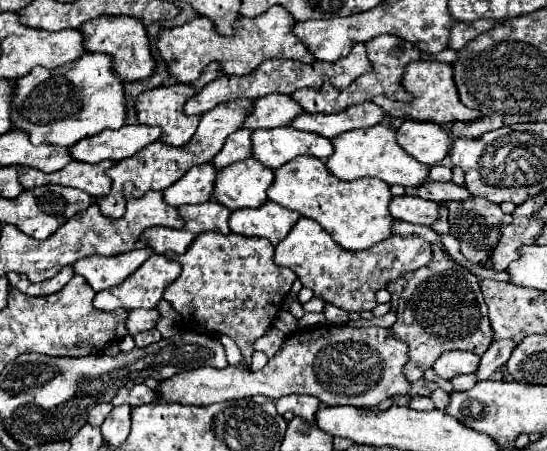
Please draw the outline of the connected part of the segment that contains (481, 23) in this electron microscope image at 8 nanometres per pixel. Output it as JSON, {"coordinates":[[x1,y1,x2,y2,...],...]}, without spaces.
{"coordinates":[[477,19,477,21,471,21,471,23,463,23,463,21,457,21,453,23,453,29,451,29,451,37,449,37,449,47,451,49,461,49,465,47,473,37,477,37,479,33,487,31,487,29,493,29,499,21,487,21,487,19]]}

